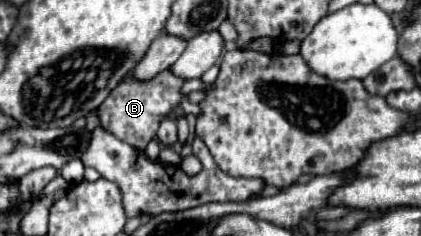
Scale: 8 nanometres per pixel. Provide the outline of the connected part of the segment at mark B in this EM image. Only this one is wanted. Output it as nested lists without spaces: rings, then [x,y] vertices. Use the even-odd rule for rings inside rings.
[[[163,70],[159,76],[155,76],[149,82],[137,82],[133,78],[125,78],[111,94],[107,100],[99,106],[99,118],[101,126],[115,134],[119,140],[131,144],[137,150],[145,150],[149,140],[157,134],[159,122],[163,116],[171,112],[171,108],[177,108],[177,104],[185,98],[181,96],[181,84],[183,80],[173,76],[169,70]]]

